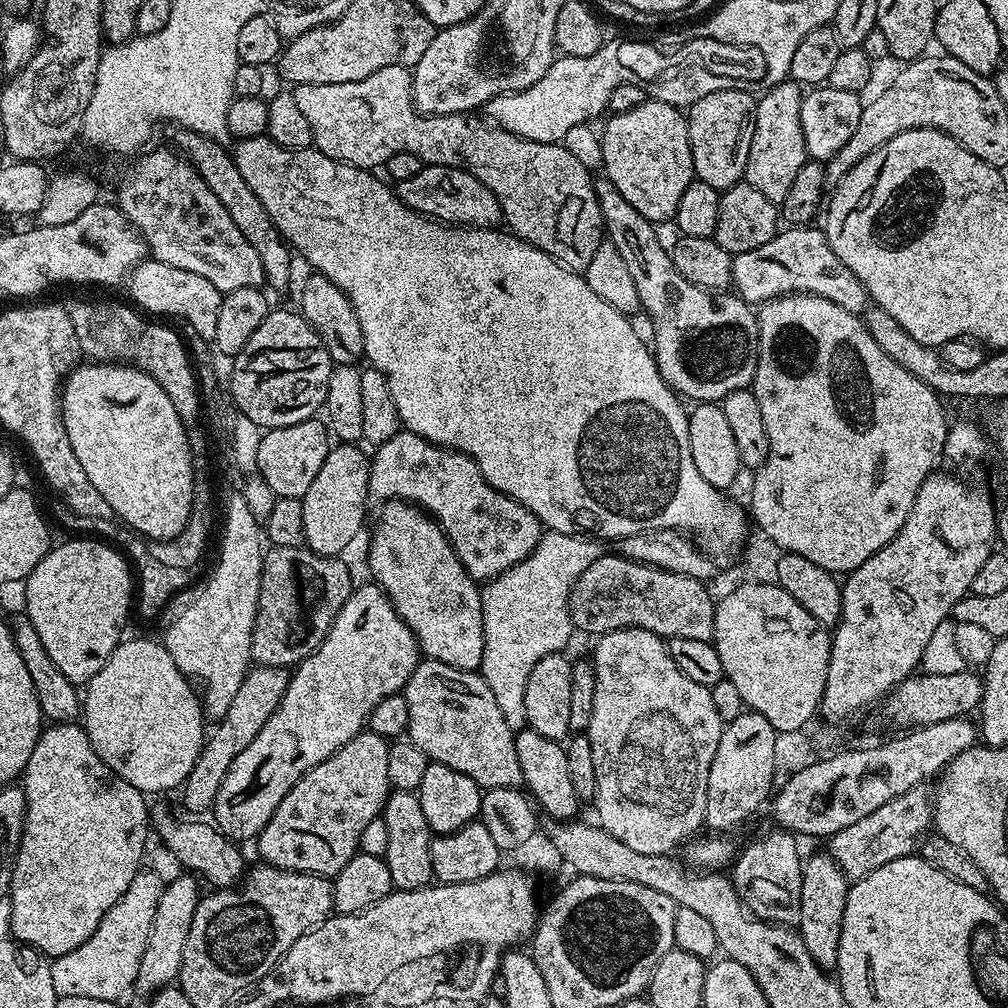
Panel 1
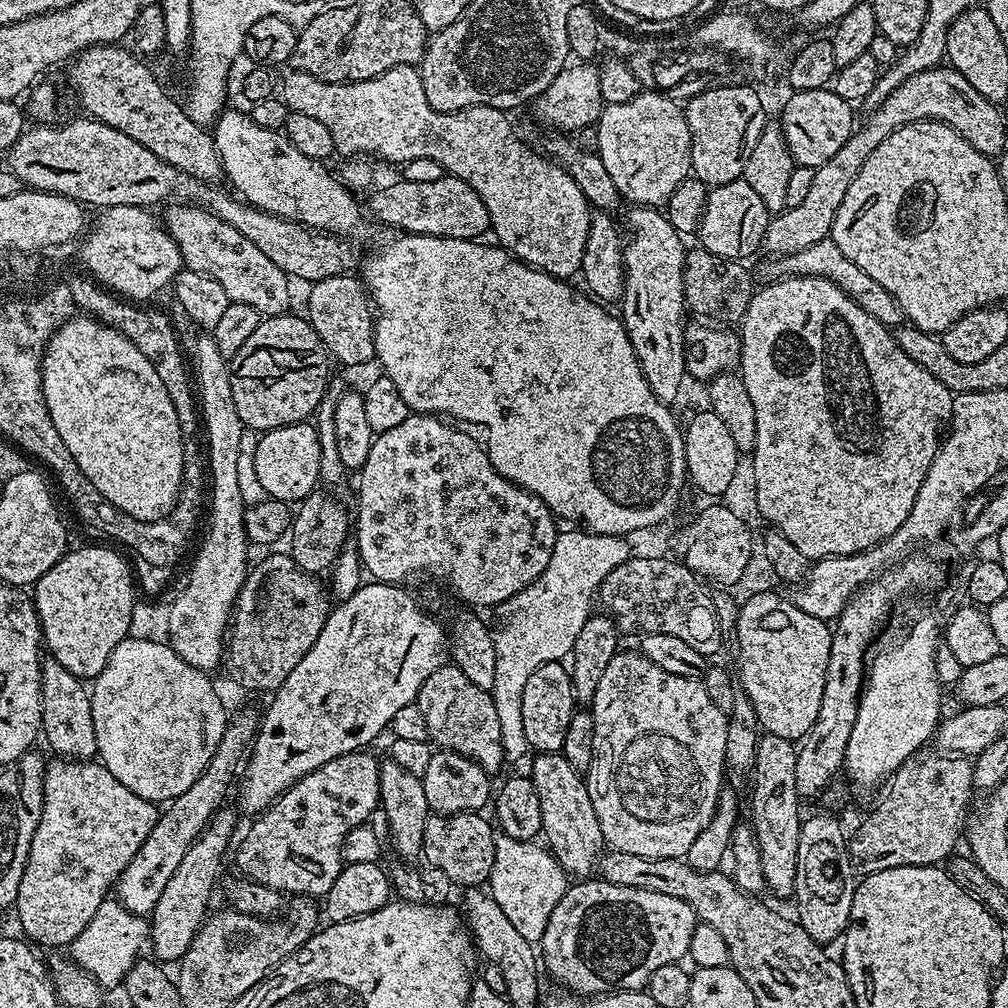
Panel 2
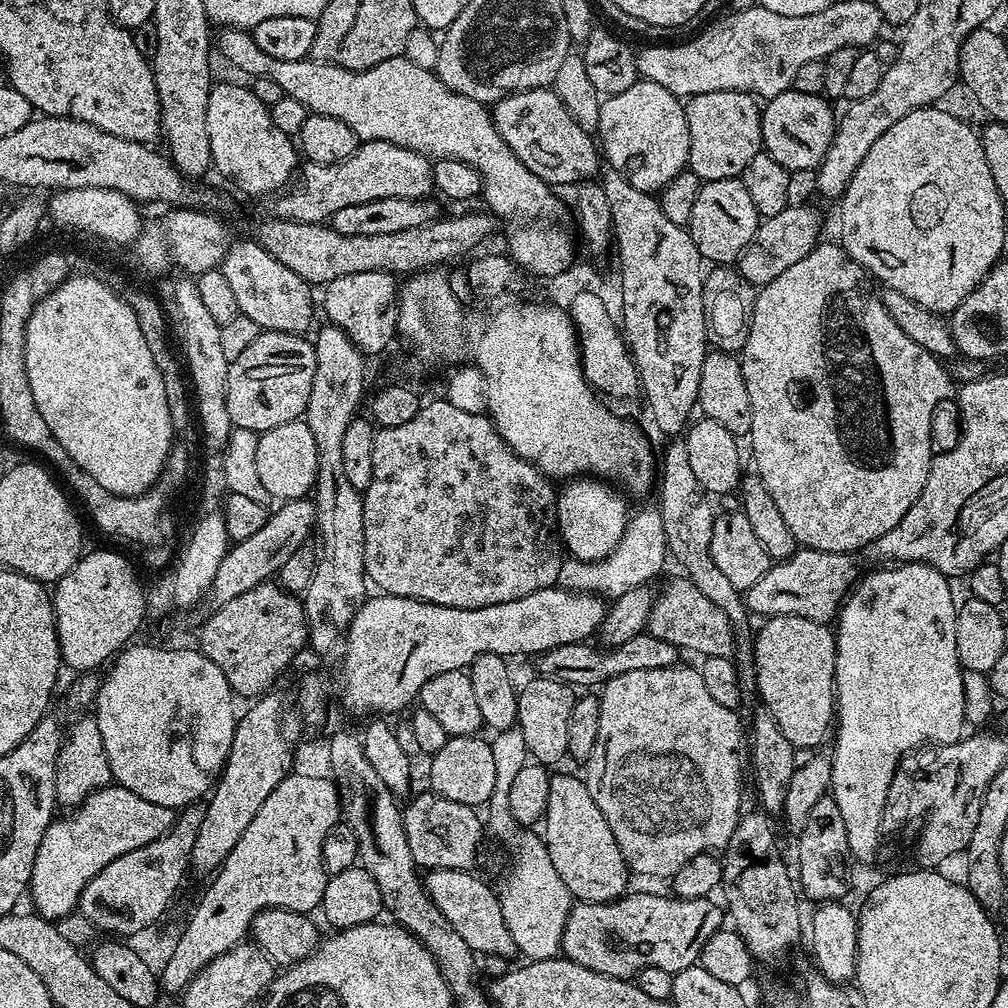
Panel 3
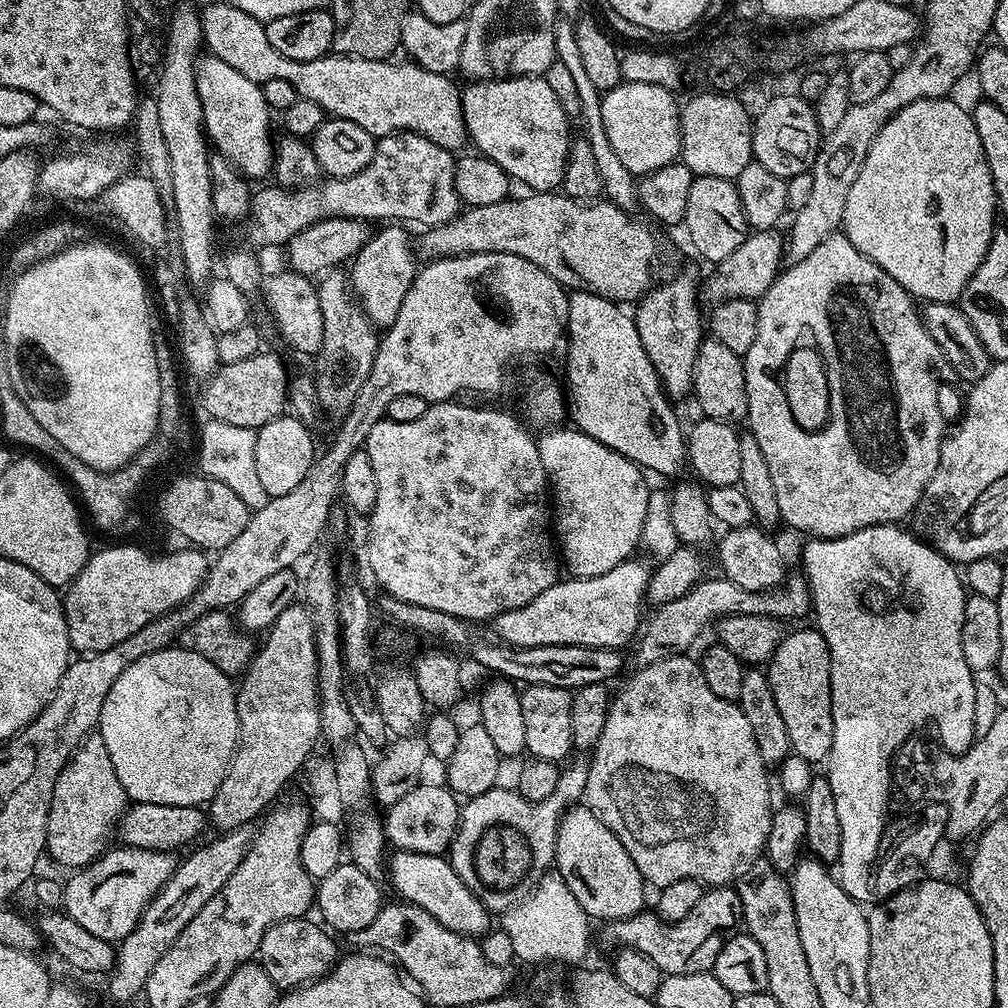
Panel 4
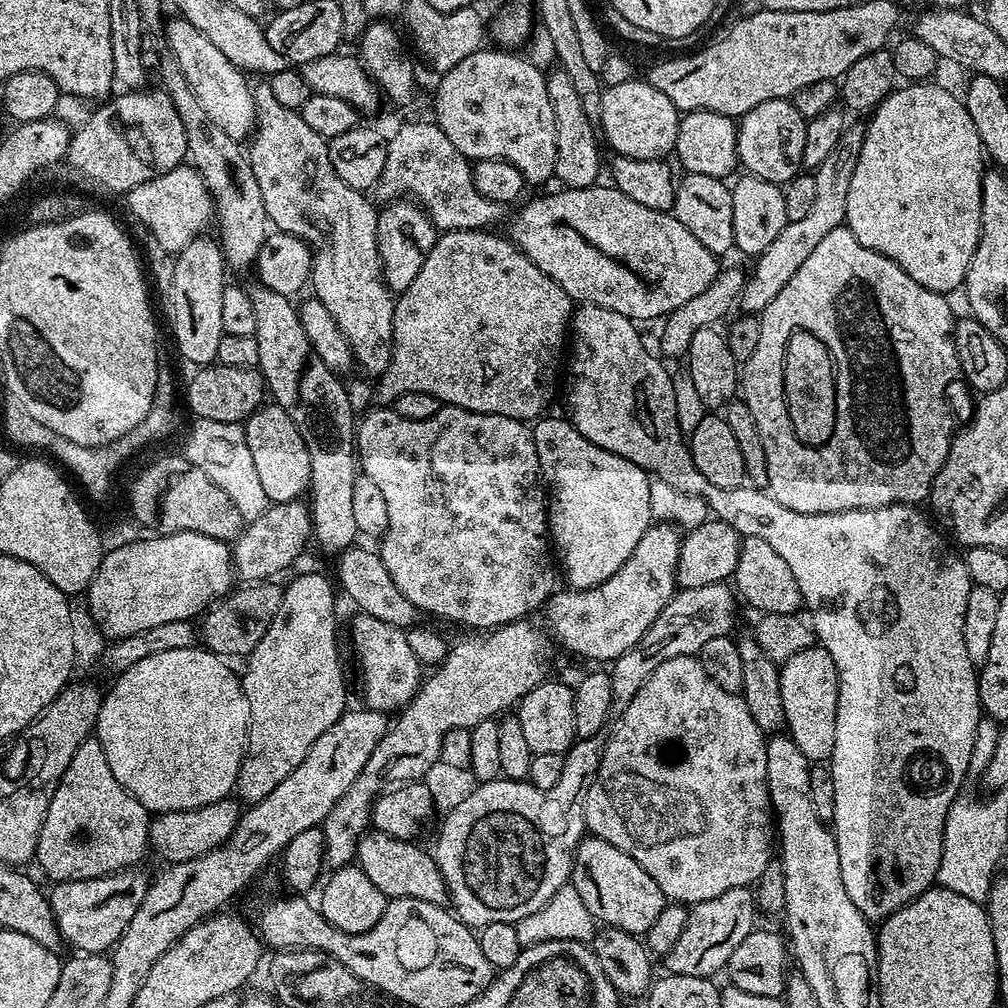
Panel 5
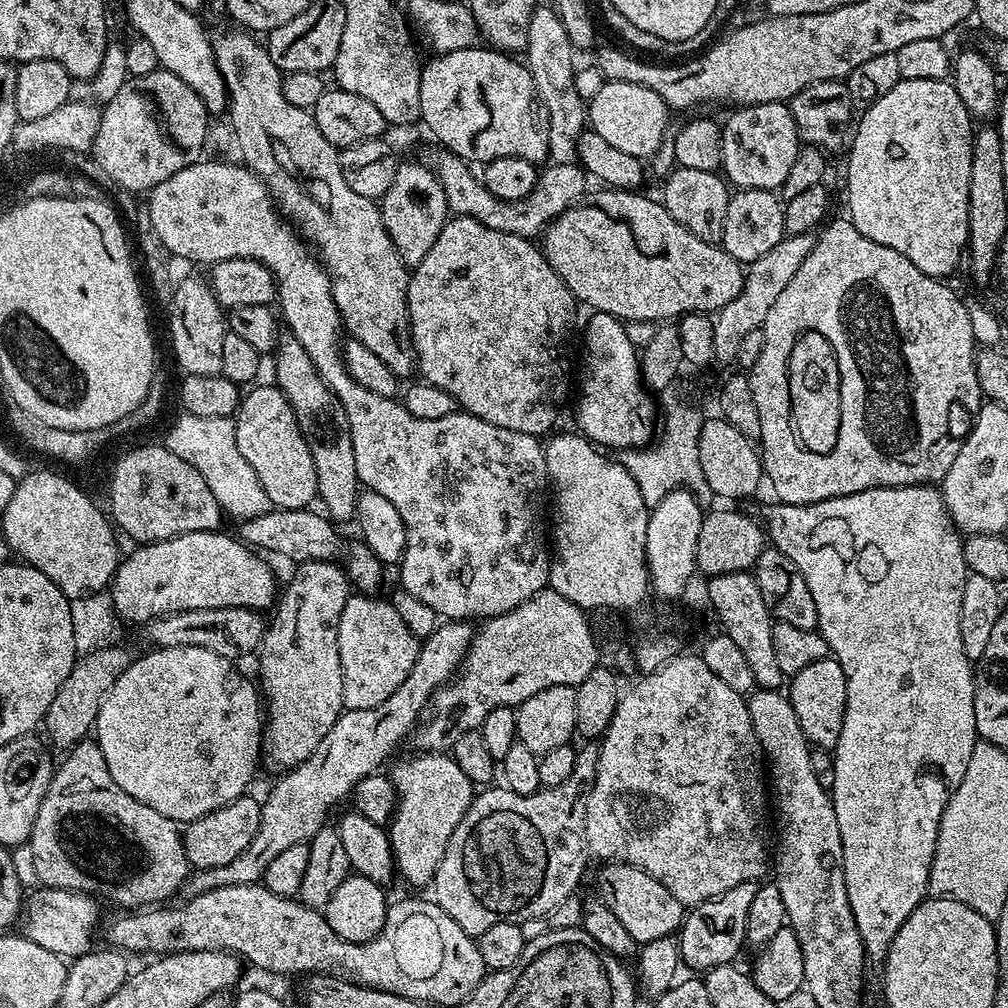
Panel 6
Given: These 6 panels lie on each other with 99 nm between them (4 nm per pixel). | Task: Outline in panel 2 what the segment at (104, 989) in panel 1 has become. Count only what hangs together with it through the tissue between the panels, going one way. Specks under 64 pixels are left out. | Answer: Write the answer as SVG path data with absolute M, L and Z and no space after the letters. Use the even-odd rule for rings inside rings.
M114 898L104 900L90 924L72 940L69 945L71 959L80 968L86 969L101 984L101 987L116 987L123 983L124 976L130 971L141 955L142 944L150 934L150 926L143 915L133 914L120 901Z

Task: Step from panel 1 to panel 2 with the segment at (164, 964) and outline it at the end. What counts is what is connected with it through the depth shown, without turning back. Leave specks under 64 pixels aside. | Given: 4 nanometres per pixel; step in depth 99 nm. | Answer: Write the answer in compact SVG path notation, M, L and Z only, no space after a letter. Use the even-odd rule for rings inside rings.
M222 807L210 818L202 834L193 842L190 850L186 850L182 863L178 866L178 870L174 870L170 882L163 887L157 905L150 913L150 946L152 942L157 961L179 962L186 954L186 950L190 950L190 942L194 942L194 938L200 933L200 928L209 915L208 903L212 900L212 891L215 888L217 891L224 855L227 854L228 847L230 847L229 852L233 847L232 835L236 832L238 812L235 807L232 808ZM216 879L218 879L217 884Z

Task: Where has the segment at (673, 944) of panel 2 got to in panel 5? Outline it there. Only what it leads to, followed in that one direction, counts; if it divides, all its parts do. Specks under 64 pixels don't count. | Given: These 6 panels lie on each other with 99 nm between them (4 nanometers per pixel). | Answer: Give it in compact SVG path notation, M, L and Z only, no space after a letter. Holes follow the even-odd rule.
M751 887L726 890L726 894L718 894L718 898L710 898L701 904L688 908L686 930L682 930L682 938L663 957L667 971L674 976L707 976L715 977L715 972L723 973L730 962L730 954L738 947L738 942L746 938L754 930L757 923L758 909L756 897Z

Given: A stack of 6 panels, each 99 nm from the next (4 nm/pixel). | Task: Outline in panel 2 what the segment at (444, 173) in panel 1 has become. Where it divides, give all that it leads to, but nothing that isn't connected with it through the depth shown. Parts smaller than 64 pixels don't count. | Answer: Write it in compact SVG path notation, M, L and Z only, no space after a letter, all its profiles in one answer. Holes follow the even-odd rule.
M445 174L434 182L410 182L397 178L393 184L378 188L371 193L373 196L369 198L368 204L366 200L366 212L374 219L396 228L392 230L480 240L483 232L487 233L492 227L490 214L486 214L486 206L482 203L482 198L478 198L478 190L474 190L474 186L462 182L462 178L457 176Z

